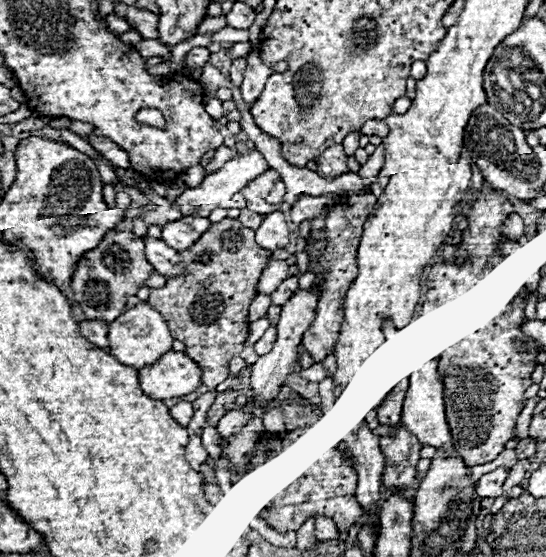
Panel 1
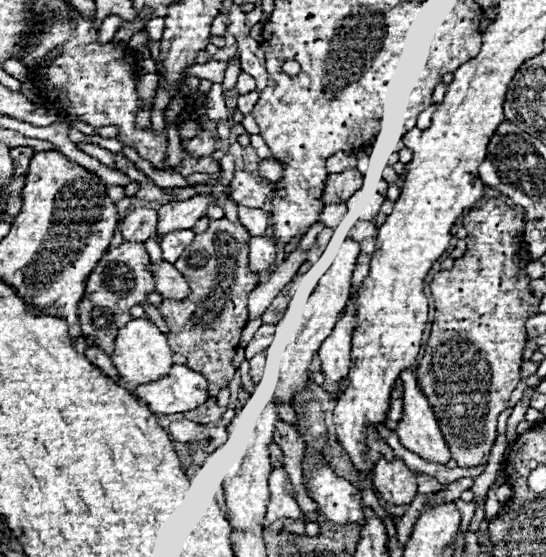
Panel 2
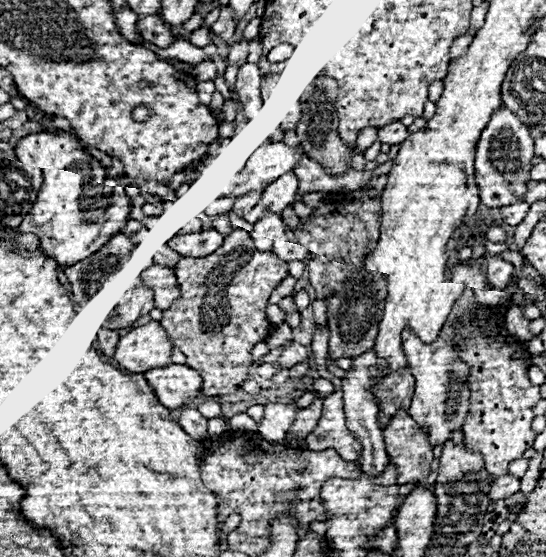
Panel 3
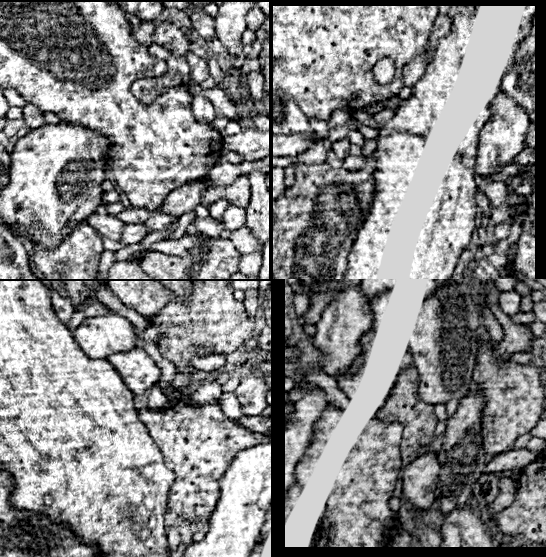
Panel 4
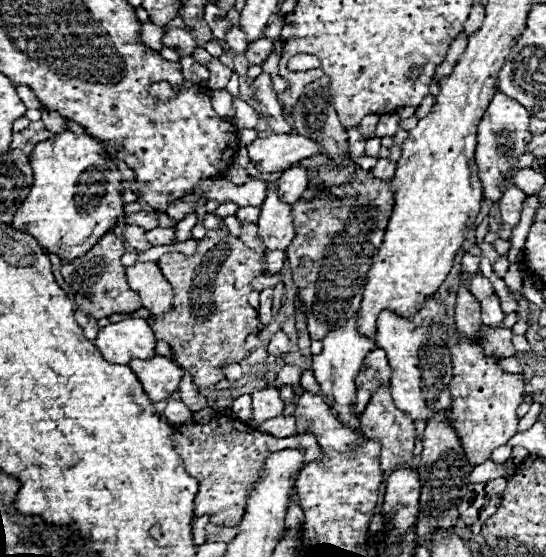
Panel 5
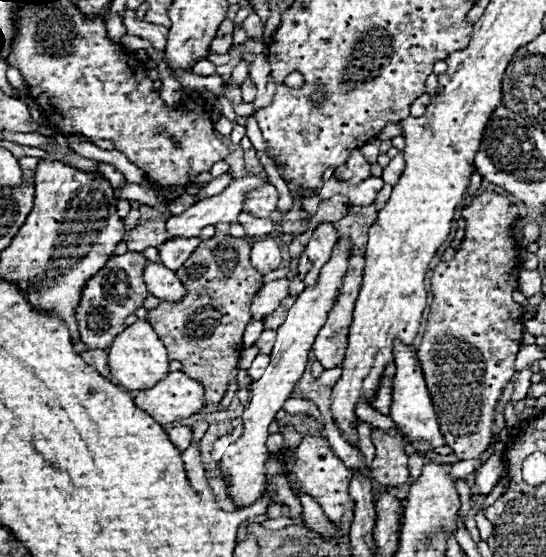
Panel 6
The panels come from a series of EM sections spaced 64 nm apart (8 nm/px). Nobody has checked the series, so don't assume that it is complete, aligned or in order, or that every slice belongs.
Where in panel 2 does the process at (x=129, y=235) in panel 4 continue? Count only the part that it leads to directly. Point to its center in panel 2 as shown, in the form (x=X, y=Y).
(x=172, y=245)

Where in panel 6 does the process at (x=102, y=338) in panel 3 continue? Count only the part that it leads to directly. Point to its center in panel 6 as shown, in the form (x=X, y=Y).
(x=96, y=358)

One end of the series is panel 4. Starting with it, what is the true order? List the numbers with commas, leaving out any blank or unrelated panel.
4, 5, 3, 1, 6, 2

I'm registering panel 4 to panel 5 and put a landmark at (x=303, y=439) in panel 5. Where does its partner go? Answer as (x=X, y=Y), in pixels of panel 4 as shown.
(x=301, y=423)

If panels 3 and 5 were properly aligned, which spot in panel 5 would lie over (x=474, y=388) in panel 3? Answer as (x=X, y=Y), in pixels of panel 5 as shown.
(x=453, y=376)

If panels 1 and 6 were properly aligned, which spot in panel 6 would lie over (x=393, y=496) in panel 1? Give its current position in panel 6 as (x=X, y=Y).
(x=387, y=487)

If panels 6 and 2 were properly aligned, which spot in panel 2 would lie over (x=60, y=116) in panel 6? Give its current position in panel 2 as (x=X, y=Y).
(x=56, y=104)

